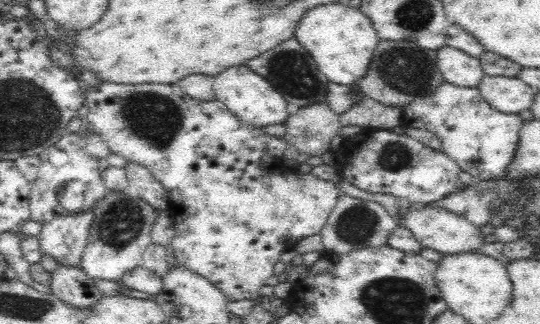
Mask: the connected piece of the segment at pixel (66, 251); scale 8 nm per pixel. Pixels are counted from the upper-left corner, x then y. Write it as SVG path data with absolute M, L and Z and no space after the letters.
M90 210L56 217L52 222L43 223L41 231L37 235L41 257L52 258L63 268L82 269L82 253L86 246L92 220L94 220L94 215Z

